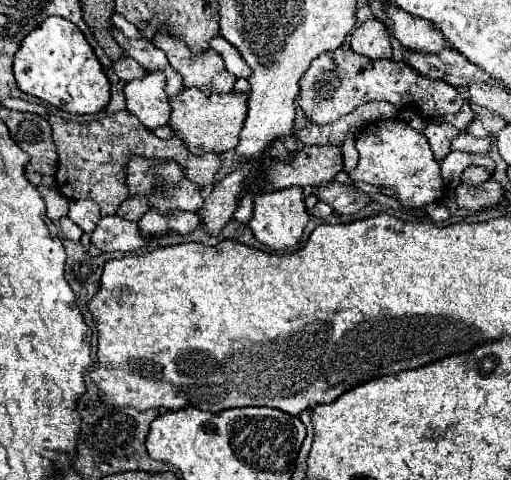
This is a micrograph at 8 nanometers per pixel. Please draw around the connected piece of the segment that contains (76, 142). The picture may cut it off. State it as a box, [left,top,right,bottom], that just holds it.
[49,111,221,215]

